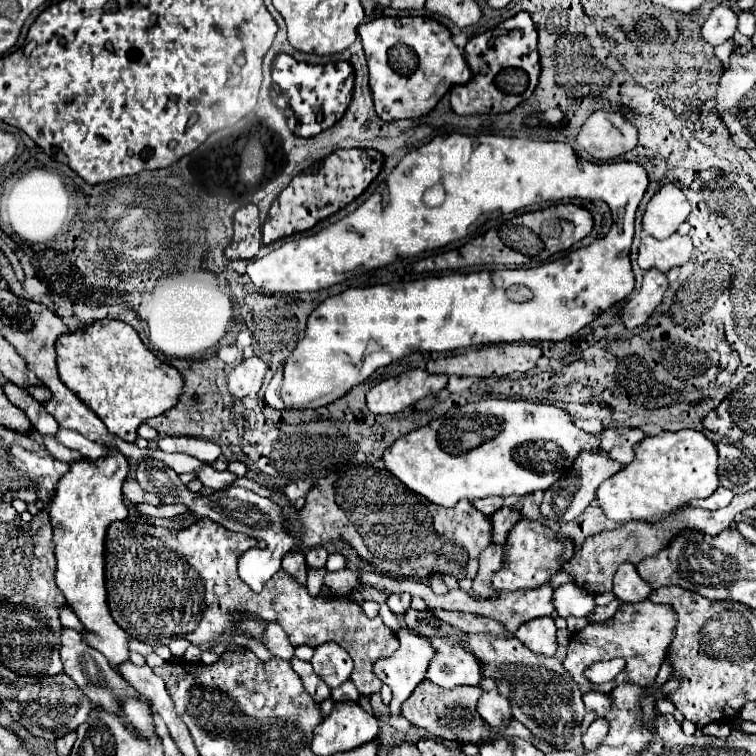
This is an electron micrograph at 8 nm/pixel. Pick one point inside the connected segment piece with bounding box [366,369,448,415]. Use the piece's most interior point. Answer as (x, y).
(391, 395)

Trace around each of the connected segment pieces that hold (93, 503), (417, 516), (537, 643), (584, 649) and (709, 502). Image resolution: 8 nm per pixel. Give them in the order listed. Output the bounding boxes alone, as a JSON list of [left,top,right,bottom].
[[48,449,130,671],[300,465,492,579],[516,617,556,655],[564,599,676,693],[692,487,734,509]]

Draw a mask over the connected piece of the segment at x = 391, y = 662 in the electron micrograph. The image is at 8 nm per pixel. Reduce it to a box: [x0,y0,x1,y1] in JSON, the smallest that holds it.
[374,629,434,715]

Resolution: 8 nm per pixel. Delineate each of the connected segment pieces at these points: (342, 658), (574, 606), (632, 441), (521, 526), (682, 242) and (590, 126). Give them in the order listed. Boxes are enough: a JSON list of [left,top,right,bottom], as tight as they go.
[[312,643,352,687],[554,583,596,617],[610,429,646,465],[492,519,574,591],[636,233,692,271],[576,111,638,161]]

